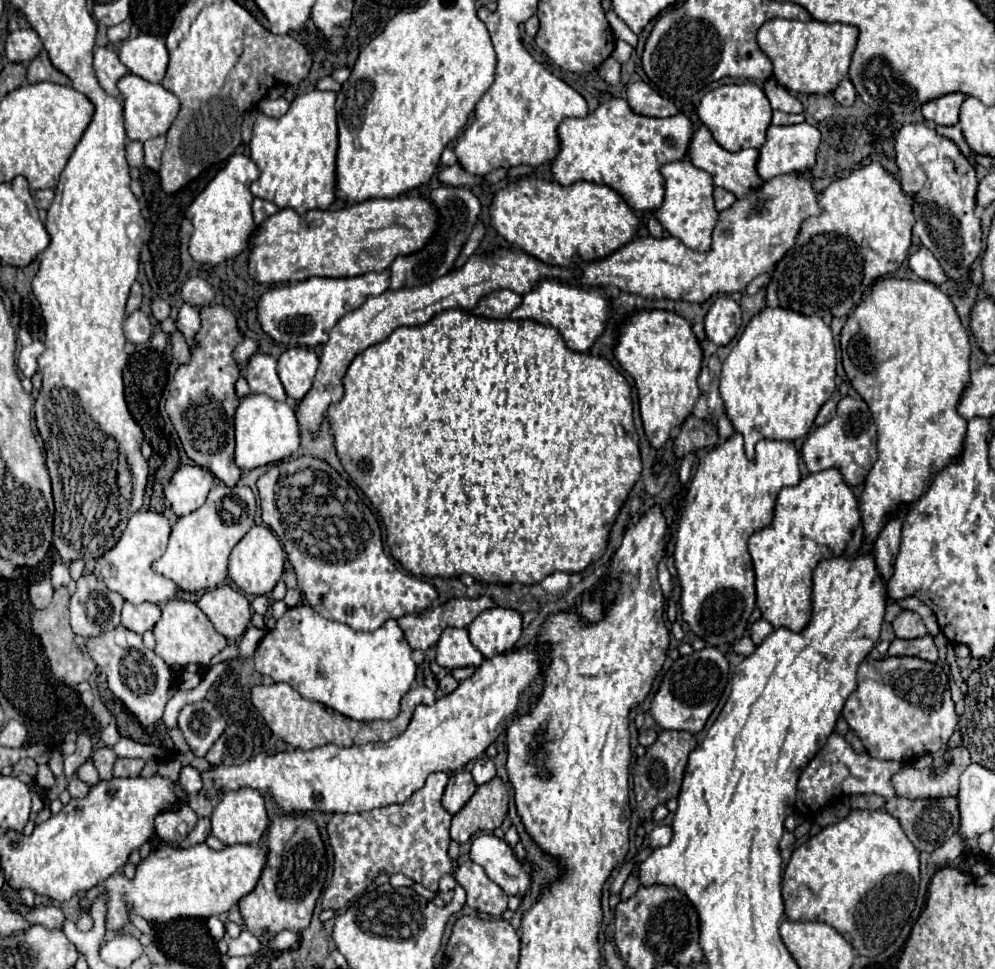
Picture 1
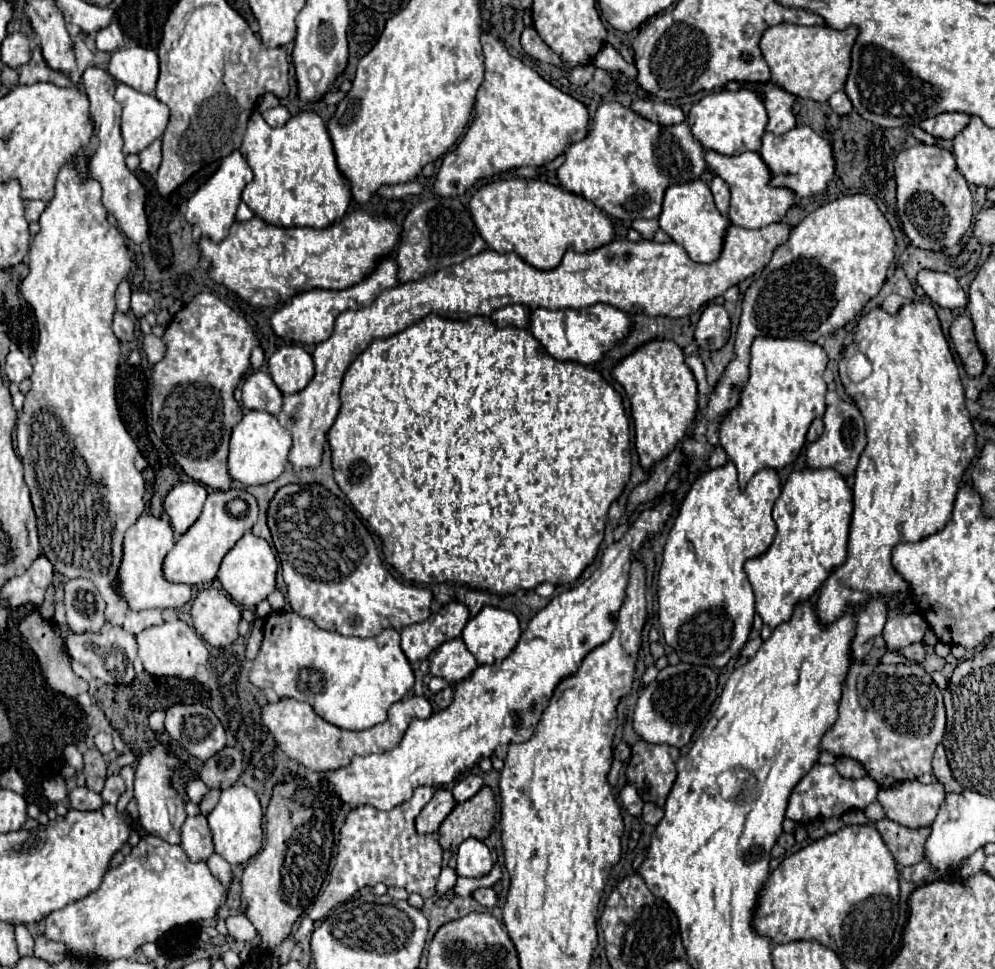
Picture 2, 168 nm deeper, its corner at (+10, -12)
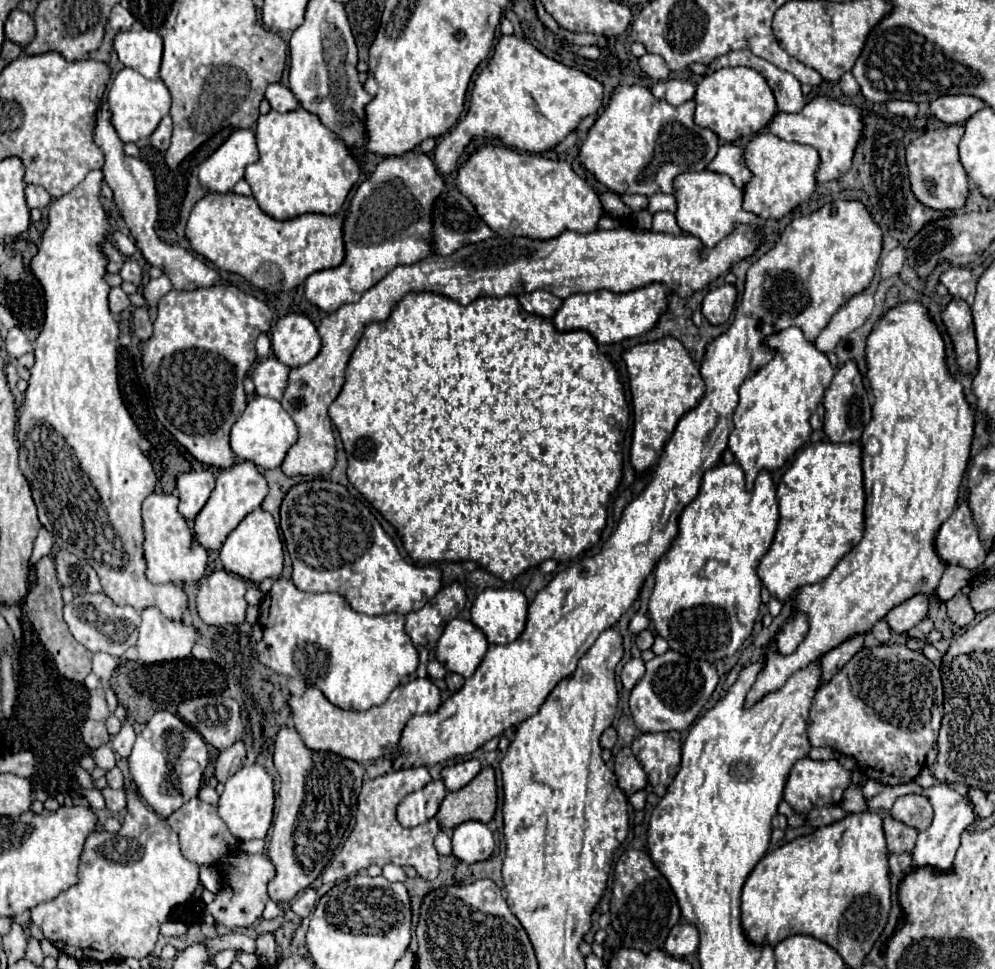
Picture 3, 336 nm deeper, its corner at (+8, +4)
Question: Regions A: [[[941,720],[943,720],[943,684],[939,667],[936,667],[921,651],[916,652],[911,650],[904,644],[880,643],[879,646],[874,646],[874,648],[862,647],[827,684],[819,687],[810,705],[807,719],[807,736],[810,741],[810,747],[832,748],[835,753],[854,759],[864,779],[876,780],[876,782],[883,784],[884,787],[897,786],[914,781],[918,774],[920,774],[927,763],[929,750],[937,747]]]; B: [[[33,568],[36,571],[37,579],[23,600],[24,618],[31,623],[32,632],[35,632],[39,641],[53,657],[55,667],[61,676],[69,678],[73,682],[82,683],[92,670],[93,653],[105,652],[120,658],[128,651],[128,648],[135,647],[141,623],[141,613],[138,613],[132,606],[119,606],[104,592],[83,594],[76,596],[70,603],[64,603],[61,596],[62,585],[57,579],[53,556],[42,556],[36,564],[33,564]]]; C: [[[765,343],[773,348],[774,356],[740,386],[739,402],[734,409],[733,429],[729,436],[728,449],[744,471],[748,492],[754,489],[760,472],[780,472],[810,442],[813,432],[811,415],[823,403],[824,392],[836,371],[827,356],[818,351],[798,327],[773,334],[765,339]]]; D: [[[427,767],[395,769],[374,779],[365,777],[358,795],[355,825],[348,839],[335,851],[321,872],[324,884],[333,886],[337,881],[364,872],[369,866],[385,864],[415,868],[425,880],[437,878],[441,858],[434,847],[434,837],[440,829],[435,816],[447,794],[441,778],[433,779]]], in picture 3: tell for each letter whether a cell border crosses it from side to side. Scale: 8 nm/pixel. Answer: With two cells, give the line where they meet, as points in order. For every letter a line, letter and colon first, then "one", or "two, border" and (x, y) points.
A: one
B: two, border (65, 603), (62, 609), (62, 617), (69, 632), (92, 653)
C: one
D: two, border (433, 780), (407, 794), (395, 806), (395, 819), (404, 827), (412, 827), (434, 819)

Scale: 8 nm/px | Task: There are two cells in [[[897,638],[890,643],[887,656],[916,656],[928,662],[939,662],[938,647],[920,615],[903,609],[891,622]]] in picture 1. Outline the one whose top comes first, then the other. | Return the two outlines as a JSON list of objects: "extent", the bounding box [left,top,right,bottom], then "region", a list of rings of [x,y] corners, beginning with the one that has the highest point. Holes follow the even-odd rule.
[{"extent":[891,609,929,640],"region":[[[903,609],[894,622],[891,622],[891,627],[899,639],[913,640],[929,633],[920,615],[909,609]]]},{"extent":[887,633,939,662],"region":[[[929,633],[913,640],[895,638],[890,643],[887,654],[887,656],[916,656],[928,662],[939,662],[938,647]]]}]

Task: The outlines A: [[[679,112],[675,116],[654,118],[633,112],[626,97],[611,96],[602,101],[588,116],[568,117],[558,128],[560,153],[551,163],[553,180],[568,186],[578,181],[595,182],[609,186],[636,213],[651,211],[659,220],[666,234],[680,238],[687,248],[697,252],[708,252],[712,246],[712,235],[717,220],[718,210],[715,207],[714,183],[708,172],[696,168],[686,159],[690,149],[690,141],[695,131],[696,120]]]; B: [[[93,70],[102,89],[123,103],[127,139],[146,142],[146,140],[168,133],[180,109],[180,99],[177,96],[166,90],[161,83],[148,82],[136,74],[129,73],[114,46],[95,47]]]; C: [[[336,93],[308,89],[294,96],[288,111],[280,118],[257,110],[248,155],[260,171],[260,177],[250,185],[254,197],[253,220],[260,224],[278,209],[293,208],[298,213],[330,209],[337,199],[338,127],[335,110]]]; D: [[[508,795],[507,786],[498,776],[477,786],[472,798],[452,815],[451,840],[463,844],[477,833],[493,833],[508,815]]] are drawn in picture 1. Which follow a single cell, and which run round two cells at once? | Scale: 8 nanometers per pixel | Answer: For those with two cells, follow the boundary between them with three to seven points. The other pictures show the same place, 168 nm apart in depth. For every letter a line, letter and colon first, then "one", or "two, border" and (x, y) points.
A: two, border (685, 159), (669, 161), (660, 169), (664, 181), (664, 197), (660, 206), (653, 213)
B: two, border (128, 73), (116, 83), (116, 87), (122, 96), (122, 101)
C: two, border (255, 197), (268, 199), (278, 208)
D: one

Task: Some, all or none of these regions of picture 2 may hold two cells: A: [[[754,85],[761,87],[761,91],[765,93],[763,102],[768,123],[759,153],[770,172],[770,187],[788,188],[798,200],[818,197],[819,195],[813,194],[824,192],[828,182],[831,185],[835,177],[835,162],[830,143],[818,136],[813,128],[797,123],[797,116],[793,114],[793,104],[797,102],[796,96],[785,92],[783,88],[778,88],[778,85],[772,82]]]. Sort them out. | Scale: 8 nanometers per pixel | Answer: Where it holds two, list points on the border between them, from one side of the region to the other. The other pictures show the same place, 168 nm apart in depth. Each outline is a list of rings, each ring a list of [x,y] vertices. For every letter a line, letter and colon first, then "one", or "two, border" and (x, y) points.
A: two, border (797, 124), (779, 134), (766, 131)

